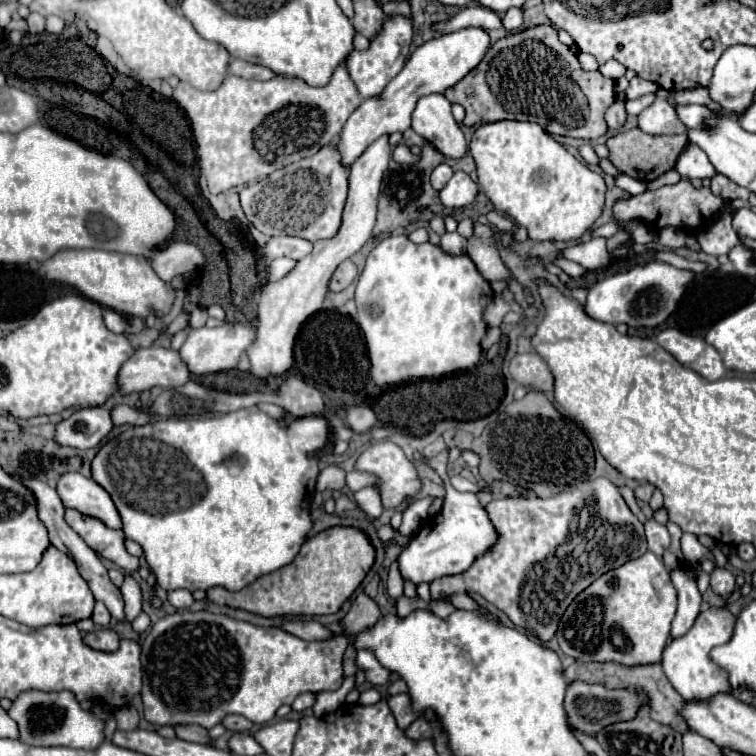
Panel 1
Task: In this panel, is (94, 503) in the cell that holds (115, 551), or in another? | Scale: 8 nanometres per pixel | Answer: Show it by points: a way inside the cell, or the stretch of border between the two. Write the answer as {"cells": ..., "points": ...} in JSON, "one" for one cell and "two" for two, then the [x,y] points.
{"cells":"two","points":[[66,510],[74,509],[79,511],[79,513],[83,513],[83,515],[96,517],[111,529],[122,528]]}

